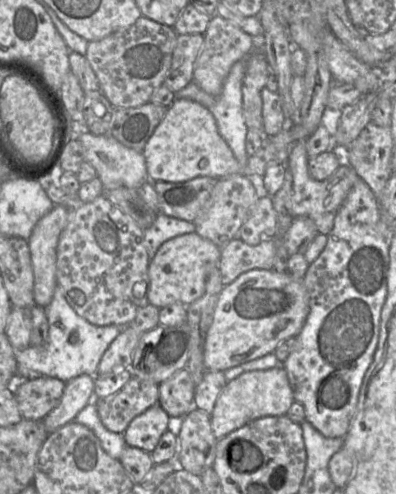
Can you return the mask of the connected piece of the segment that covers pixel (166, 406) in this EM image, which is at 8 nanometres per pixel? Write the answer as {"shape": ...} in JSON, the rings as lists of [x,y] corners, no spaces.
{"shape":[[[186,369],[159,384],[159,404],[170,418],[183,418],[194,407],[195,388]]]}

